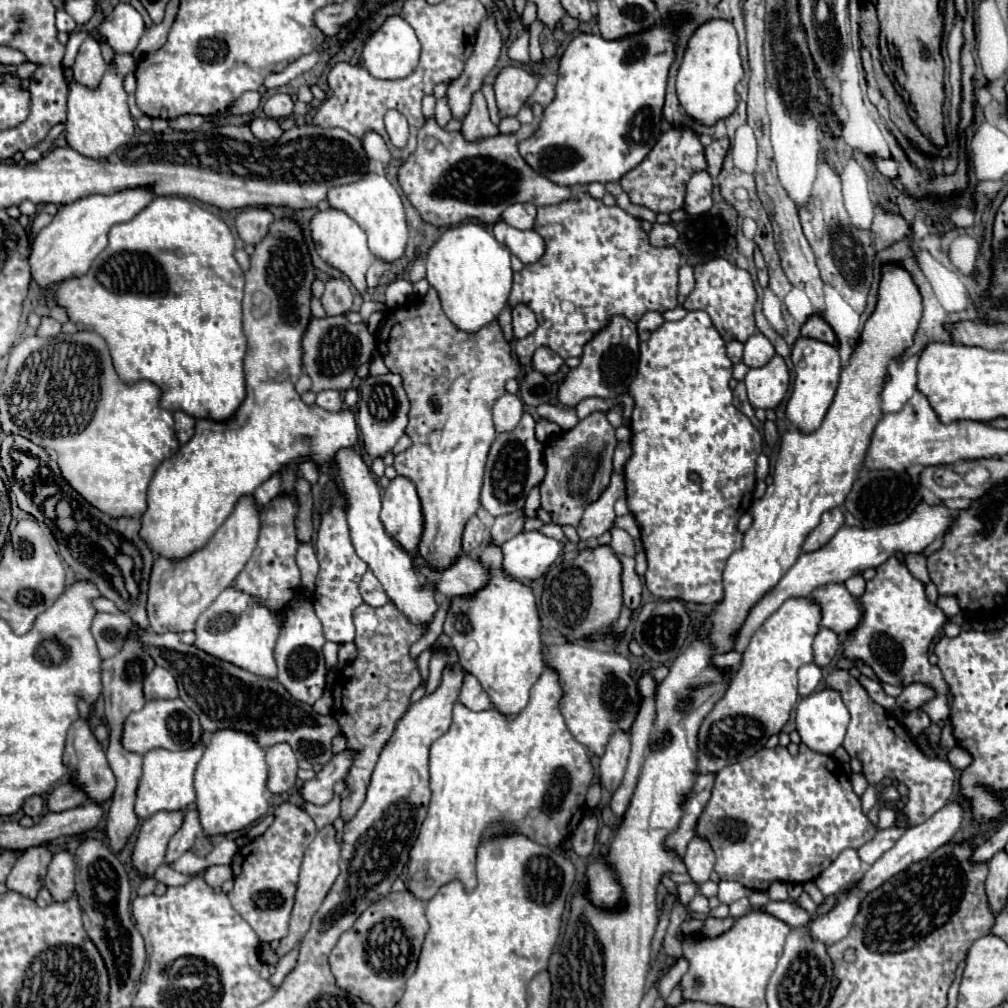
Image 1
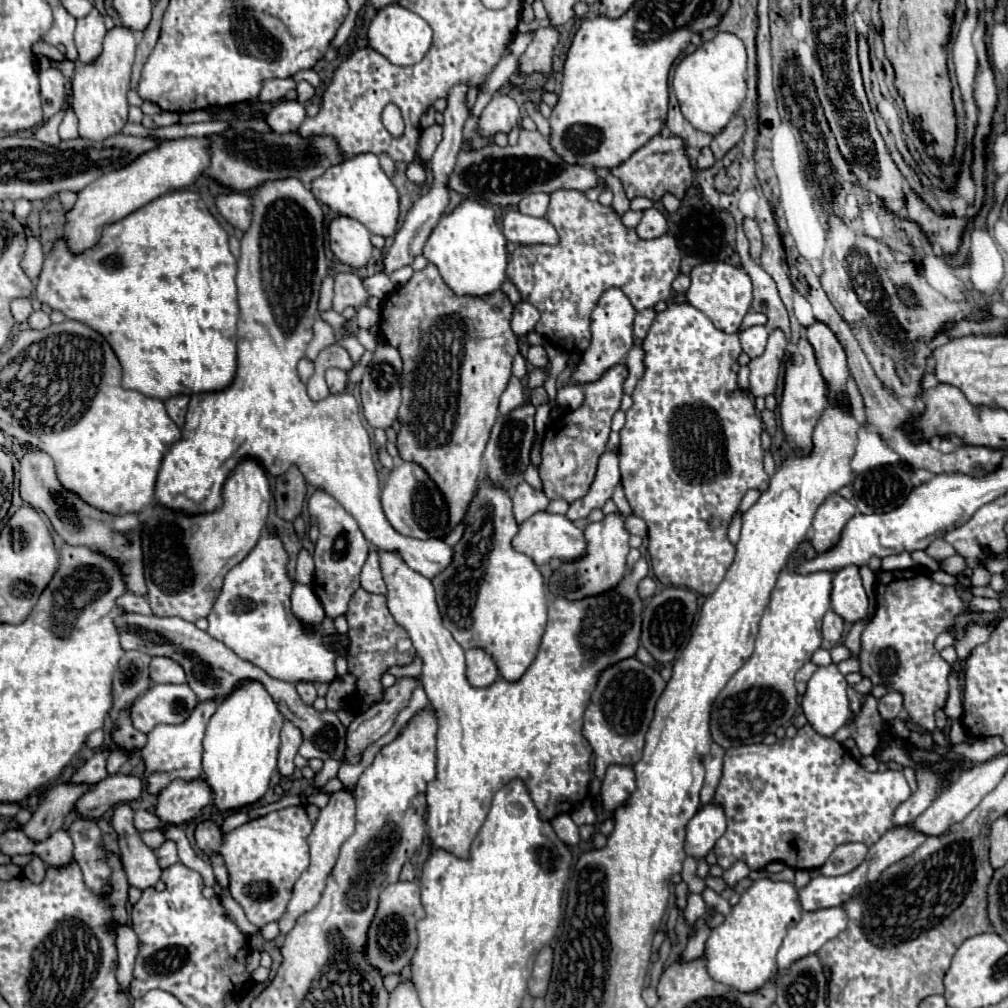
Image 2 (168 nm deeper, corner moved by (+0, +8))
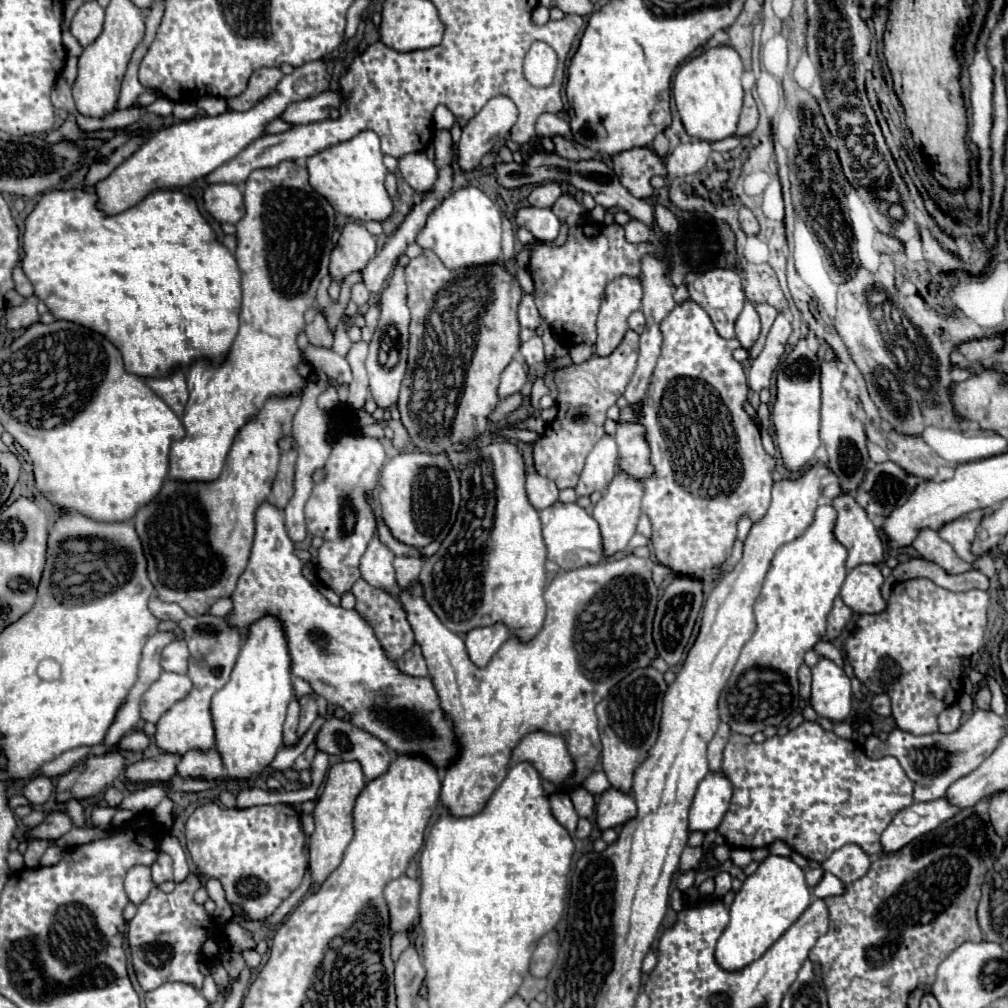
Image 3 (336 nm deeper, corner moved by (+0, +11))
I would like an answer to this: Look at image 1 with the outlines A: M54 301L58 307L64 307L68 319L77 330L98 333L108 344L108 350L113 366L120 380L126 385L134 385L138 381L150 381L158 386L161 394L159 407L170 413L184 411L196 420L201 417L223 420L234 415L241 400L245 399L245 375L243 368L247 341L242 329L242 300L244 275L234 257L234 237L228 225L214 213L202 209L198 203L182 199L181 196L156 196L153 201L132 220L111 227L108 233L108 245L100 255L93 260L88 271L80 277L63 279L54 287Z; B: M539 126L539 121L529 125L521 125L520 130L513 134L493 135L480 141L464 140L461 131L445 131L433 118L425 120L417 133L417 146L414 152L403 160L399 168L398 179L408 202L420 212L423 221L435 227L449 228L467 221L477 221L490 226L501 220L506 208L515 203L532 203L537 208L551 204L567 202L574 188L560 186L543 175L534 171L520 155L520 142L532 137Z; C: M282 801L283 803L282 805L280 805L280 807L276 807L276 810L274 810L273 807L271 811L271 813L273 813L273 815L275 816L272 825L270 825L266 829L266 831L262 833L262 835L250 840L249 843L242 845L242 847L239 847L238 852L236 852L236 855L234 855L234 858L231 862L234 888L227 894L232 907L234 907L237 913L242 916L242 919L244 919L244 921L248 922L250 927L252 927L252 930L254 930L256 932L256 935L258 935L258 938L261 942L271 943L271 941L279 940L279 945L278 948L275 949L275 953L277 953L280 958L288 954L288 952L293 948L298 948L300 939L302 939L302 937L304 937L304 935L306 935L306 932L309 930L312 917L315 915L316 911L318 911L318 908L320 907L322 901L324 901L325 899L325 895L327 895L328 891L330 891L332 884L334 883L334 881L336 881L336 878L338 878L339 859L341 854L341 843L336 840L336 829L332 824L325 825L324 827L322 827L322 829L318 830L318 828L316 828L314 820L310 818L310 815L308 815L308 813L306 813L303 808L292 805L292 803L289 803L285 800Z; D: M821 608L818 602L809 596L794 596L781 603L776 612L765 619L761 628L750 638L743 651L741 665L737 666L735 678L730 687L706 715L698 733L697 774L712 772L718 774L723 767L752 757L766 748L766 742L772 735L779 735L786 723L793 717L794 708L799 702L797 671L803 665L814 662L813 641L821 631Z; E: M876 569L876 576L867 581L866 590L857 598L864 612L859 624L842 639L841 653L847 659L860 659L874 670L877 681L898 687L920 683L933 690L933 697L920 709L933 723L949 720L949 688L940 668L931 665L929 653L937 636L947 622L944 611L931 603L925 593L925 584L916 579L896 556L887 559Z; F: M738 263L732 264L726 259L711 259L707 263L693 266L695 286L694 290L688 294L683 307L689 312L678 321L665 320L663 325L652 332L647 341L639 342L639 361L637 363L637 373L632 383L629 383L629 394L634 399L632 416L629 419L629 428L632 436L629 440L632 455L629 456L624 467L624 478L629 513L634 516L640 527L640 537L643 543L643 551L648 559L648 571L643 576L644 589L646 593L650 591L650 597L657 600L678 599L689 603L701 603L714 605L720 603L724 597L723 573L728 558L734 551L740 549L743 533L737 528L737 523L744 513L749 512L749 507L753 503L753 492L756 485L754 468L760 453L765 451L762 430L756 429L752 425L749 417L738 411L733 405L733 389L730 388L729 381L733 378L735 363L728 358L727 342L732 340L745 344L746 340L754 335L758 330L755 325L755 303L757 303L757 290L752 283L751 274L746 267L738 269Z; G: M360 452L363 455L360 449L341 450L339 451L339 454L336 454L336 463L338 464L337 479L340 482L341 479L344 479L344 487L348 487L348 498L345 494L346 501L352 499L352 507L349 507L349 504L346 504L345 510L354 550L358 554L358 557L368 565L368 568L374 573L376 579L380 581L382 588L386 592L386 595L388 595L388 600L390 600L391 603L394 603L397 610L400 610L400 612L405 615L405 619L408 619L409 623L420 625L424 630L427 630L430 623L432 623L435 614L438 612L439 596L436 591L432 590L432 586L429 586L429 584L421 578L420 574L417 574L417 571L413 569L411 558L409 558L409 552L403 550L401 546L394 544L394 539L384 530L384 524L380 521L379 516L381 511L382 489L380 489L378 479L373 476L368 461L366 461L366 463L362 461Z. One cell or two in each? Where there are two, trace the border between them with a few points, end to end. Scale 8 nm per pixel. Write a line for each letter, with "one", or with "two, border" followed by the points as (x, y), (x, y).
A: one
B: one
C: two, border (319, 830), (307, 845), (302, 857), (294, 902), (288, 919), (288, 930), (279, 940)
D: one
E: one
F: two, border (688, 311), (701, 309), (709, 317), (715, 330), (727, 341)
G: one

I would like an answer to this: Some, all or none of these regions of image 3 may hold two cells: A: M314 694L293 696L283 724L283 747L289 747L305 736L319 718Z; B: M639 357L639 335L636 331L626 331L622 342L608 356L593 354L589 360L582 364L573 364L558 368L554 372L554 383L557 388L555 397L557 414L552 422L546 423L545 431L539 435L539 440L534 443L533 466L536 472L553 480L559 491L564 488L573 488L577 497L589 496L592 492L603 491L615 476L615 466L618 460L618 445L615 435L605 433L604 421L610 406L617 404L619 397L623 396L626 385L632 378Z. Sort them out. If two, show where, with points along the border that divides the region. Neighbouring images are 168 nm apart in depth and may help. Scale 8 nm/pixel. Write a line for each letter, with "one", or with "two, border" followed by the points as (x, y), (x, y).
A: two, border (299, 697), (300, 711), (295, 727), (295, 735), (299, 739)
B: two, border (604, 432), (585, 457), (585, 462), (578, 476), (575, 488)

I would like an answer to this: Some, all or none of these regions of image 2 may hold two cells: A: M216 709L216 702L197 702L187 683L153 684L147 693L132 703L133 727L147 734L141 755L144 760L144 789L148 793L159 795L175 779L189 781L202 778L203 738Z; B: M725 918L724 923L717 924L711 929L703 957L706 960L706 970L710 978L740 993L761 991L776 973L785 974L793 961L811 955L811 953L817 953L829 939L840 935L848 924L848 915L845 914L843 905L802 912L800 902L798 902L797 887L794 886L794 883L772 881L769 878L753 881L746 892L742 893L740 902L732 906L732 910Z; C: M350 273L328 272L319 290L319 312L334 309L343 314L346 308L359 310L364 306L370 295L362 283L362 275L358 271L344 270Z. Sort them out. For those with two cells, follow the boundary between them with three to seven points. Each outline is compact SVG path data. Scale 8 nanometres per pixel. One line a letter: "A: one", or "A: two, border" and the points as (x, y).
A: two, border (197, 702), (189, 715), (181, 723), (160, 723), (147, 734)
B: two, border (803, 912), (801, 917), (787, 931), (775, 954), (776, 972)
C: two, border (333, 275), (332, 291), (331, 307)

